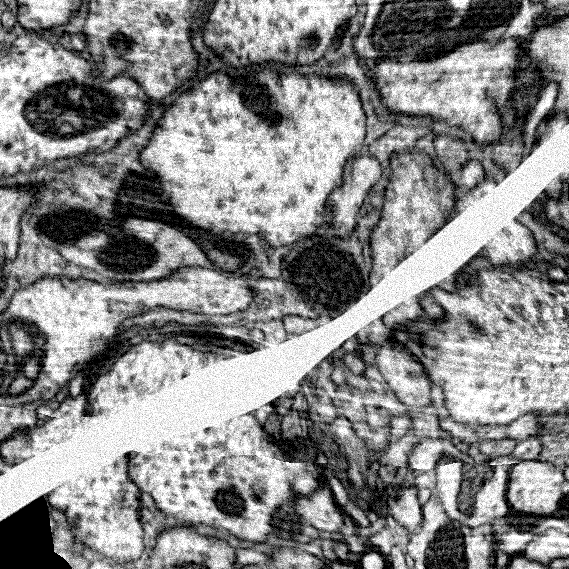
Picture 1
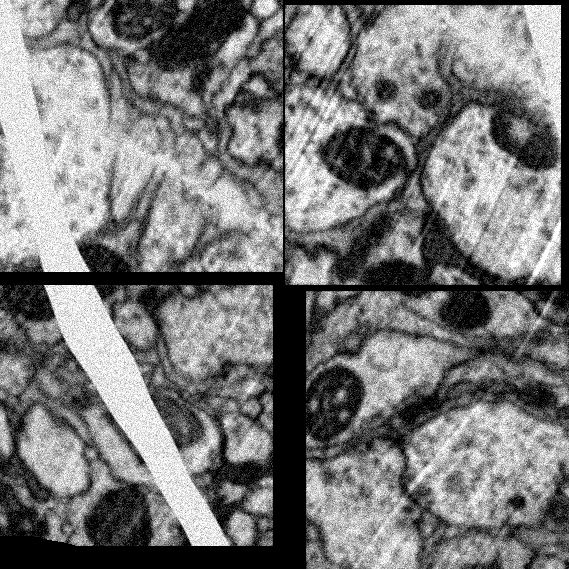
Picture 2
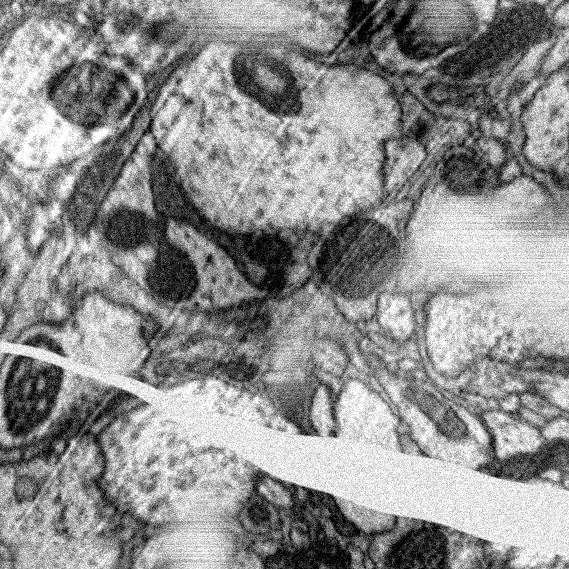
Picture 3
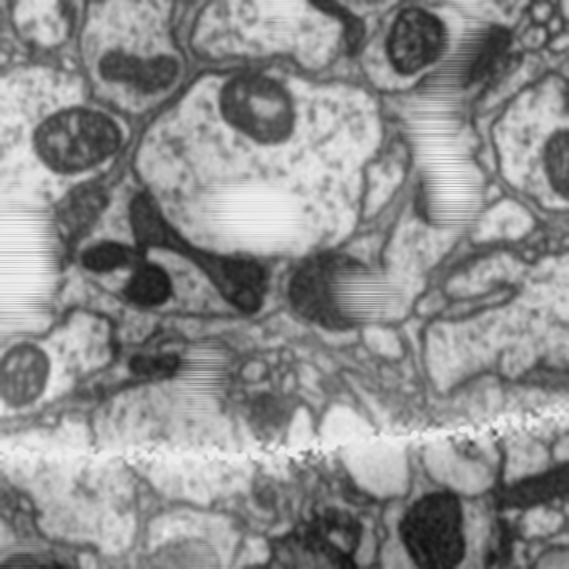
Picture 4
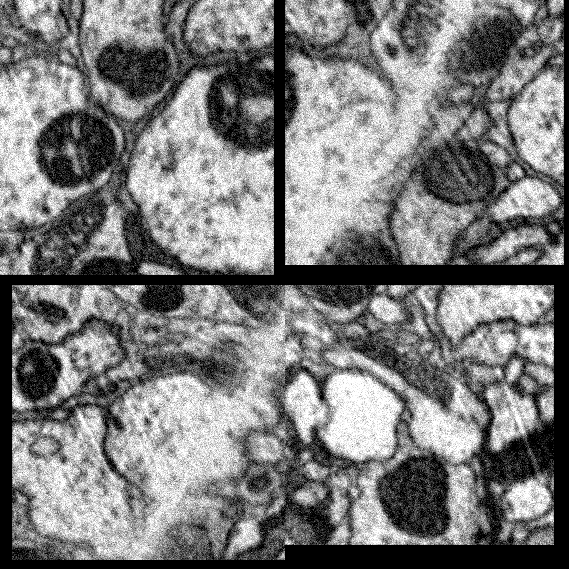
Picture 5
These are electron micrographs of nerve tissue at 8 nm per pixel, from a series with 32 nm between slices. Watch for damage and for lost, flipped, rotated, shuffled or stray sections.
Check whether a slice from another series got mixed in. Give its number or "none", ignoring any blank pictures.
none

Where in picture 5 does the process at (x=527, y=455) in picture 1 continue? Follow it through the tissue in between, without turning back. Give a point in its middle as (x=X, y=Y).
(x=514, y=370)

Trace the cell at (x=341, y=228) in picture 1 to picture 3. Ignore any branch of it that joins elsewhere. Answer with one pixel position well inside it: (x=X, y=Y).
(x=404, y=155)

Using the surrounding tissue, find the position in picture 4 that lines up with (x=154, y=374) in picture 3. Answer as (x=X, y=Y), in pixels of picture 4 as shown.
(x=126, y=371)

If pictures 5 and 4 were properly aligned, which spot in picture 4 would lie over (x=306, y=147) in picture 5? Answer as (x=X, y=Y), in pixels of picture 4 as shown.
(x=309, y=156)

